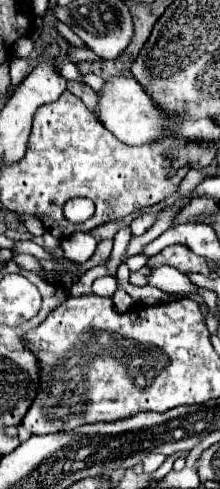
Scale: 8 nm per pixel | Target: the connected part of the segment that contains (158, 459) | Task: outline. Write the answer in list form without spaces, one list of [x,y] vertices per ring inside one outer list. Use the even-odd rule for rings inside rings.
[[[151,453],[149,457],[143,459],[143,471],[145,473],[153,473],[155,469],[161,467],[161,463],[165,461],[165,455],[157,455],[157,453]]]

